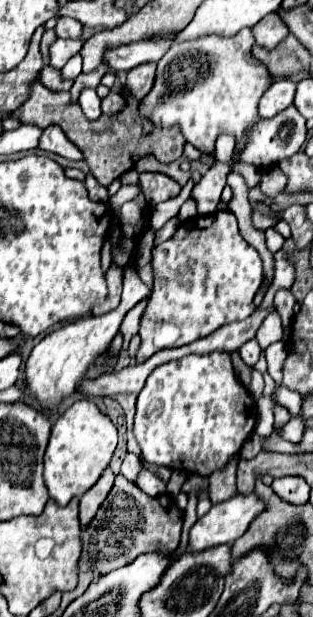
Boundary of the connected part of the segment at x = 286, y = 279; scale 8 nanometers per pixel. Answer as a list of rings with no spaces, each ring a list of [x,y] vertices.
[[[277,251],[277,253],[273,255],[273,259],[275,259],[273,283],[271,283],[271,287],[269,287],[269,291],[267,291],[267,295],[265,295],[265,299],[263,299],[261,305],[271,305],[275,293],[277,293],[279,289],[291,289],[291,285],[293,285],[293,281],[295,281],[295,265],[287,259],[287,255],[285,255],[283,251]]]

